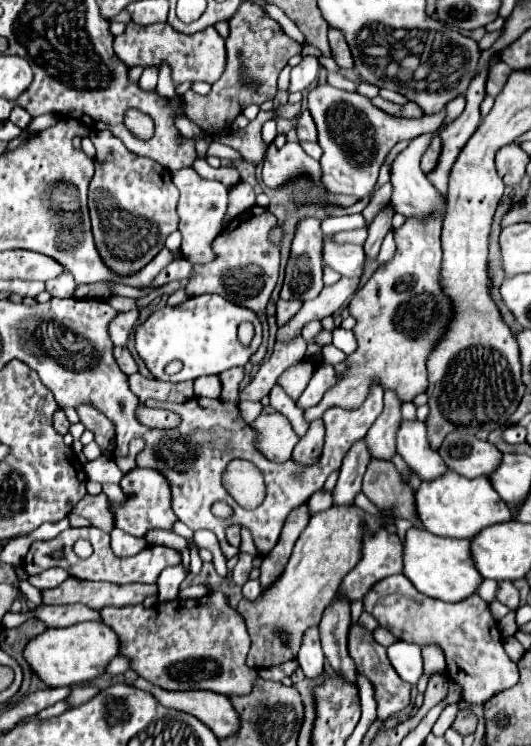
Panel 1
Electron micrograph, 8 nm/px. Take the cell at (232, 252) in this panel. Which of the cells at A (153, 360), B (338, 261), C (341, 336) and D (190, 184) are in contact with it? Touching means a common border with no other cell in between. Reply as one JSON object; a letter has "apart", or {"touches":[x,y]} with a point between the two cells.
{"A":{"touches":[239,306]},"B":"apart","C":"apart","D":{"touches":[212,250]}}

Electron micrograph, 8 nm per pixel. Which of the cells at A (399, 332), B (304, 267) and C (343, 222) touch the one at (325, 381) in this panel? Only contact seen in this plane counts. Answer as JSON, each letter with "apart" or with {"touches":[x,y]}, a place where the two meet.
{"A":{"touches":[327,389]},"B":"apart","C":"apart"}

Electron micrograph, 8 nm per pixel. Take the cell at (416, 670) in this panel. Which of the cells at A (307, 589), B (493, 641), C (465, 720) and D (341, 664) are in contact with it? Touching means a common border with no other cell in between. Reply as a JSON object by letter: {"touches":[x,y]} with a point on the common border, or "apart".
{"A":"apart","B":{"touches":[410,643]},"C":"apart","D":"apart"}

